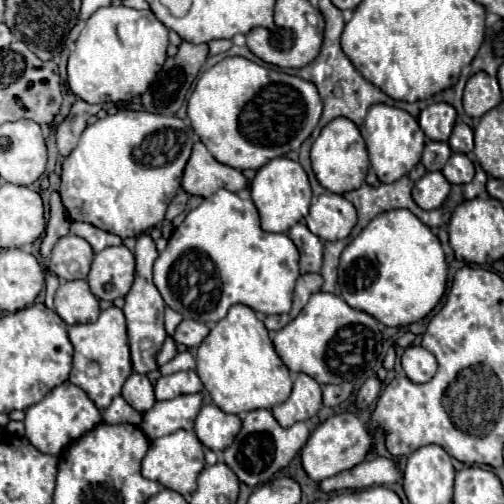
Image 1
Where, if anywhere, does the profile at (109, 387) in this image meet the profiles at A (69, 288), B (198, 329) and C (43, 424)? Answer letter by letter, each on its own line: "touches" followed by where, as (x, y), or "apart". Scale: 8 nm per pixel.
A: touches (85, 322)
B: apart
C: touches (85, 392)

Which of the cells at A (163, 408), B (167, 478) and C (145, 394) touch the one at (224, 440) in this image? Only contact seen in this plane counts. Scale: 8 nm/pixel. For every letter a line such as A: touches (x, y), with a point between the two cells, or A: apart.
A: touches (197, 415)
B: touches (199, 438)
C: apart

